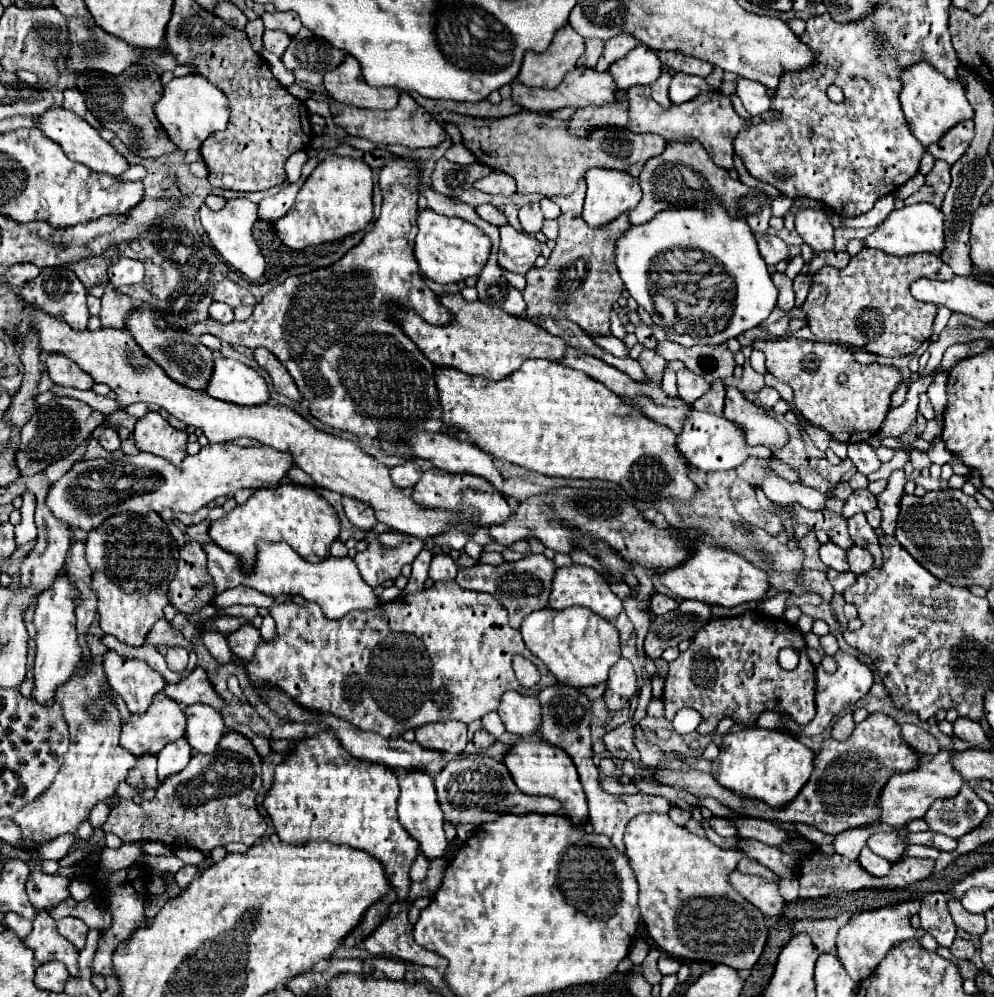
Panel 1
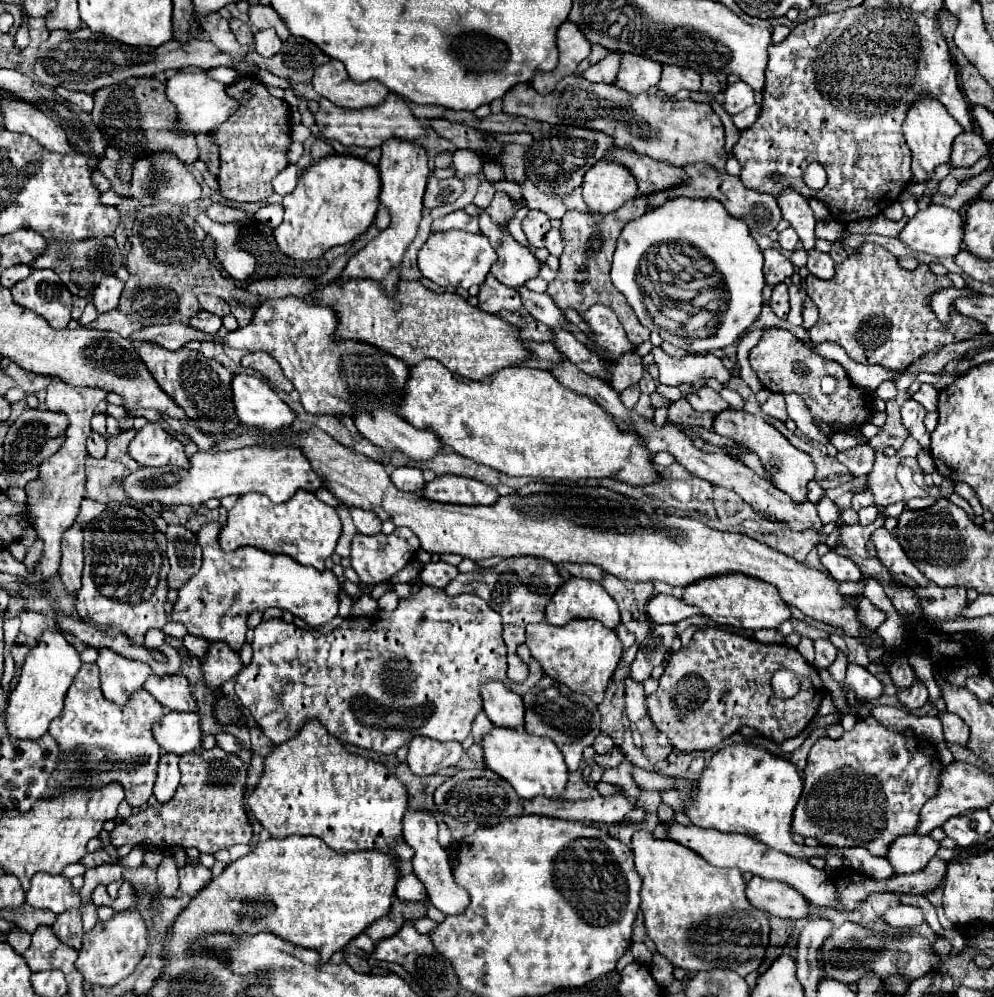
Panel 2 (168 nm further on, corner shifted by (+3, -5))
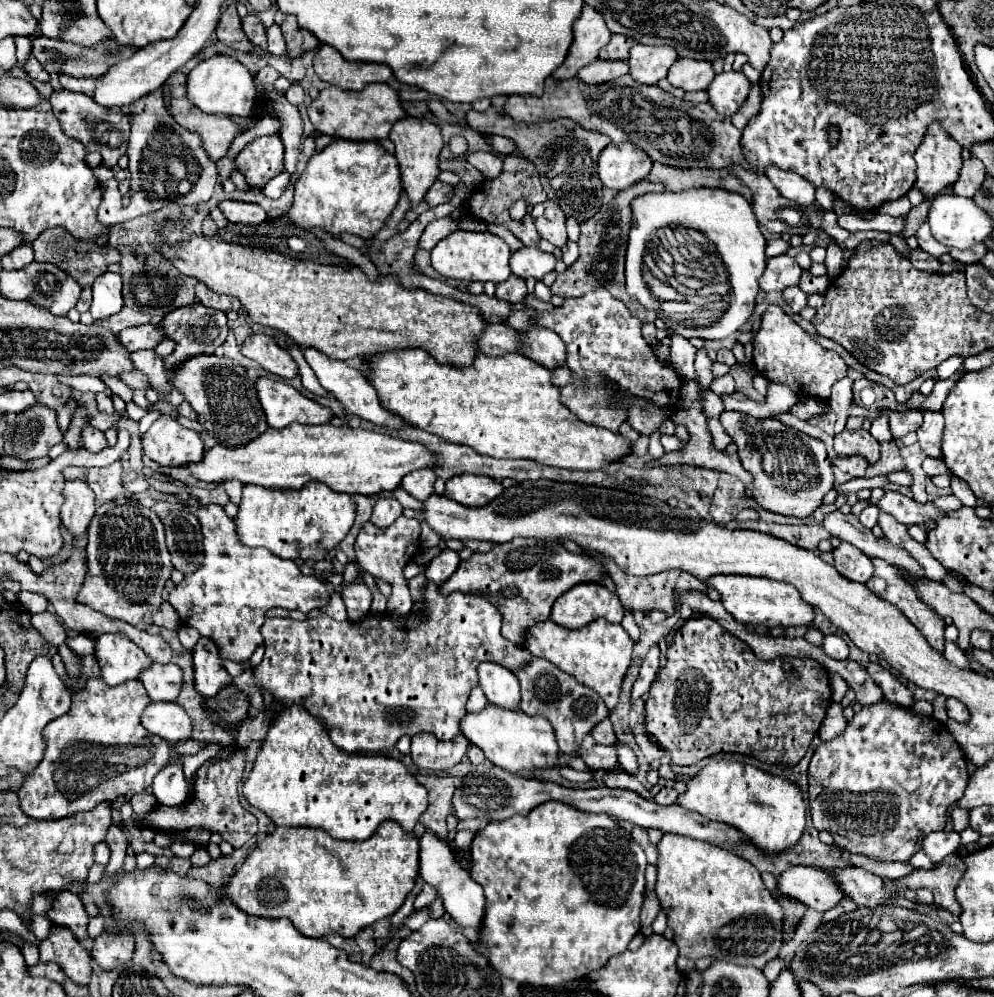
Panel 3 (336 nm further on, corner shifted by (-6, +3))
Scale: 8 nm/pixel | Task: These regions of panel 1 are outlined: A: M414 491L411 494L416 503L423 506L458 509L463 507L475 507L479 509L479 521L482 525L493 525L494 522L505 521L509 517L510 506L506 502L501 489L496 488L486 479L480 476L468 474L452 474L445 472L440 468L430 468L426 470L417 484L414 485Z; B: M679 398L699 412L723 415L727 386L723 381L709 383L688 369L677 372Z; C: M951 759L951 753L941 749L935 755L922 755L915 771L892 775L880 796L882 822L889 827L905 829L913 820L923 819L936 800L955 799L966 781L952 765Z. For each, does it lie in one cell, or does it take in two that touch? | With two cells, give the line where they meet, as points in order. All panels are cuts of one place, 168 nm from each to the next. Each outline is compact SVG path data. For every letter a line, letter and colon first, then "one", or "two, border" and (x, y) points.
A: one
B: two, border (711, 383), (710, 389), (692, 404)
C: one

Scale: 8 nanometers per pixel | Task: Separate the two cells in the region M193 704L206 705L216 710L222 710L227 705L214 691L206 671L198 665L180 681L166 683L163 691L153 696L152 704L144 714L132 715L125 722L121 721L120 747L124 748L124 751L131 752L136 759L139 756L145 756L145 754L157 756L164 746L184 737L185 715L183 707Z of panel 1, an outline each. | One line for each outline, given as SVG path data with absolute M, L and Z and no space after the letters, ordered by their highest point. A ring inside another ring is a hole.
M198 665L180 681L166 683L163 691L166 696L169 696L177 704L181 704L182 707L201 704L222 710L227 705L214 691L206 671Z
M160 691L153 696L152 704L144 714L132 715L125 722L121 721L119 743L124 751L131 752L136 759L139 756L145 756L145 754L157 756L164 746L184 737L184 730L185 715L183 707L166 696L164 691Z

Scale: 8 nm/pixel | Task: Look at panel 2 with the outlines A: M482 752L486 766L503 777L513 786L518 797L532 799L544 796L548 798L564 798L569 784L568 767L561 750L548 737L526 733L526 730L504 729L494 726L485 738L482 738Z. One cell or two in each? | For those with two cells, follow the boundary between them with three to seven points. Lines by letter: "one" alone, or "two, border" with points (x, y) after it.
A: one

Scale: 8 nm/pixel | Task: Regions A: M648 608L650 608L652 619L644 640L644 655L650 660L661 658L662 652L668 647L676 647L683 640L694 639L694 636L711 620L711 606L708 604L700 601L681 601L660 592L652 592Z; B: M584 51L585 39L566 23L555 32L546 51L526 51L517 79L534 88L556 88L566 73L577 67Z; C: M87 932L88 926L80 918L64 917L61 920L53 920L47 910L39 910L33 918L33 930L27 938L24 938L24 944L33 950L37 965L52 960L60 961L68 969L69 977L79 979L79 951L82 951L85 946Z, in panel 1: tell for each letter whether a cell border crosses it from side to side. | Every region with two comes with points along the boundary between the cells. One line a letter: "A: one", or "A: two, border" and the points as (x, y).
A: two, border (679, 600), (675, 610), (652, 617)
B: one
C: two, border (57, 920), (57, 930), (79, 950)

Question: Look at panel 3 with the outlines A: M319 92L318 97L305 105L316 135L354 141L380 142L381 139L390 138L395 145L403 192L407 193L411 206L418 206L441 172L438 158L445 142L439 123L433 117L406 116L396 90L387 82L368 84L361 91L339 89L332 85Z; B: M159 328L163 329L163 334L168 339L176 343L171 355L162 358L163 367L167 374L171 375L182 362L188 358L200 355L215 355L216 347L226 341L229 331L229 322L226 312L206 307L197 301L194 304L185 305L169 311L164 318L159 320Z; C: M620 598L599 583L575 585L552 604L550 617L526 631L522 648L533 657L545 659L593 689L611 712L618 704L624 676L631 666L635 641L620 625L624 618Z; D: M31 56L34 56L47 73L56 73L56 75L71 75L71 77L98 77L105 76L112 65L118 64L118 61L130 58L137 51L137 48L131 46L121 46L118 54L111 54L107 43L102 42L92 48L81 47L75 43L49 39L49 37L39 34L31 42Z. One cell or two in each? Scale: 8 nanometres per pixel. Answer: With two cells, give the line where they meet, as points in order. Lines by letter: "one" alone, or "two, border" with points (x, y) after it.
A: two, border (406, 116), (400, 118), (391, 127), (388, 134), (389, 137)
B: one
C: two, border (549, 617), (554, 622), (572, 629), (579, 628), (598, 617), (619, 623)
D: one

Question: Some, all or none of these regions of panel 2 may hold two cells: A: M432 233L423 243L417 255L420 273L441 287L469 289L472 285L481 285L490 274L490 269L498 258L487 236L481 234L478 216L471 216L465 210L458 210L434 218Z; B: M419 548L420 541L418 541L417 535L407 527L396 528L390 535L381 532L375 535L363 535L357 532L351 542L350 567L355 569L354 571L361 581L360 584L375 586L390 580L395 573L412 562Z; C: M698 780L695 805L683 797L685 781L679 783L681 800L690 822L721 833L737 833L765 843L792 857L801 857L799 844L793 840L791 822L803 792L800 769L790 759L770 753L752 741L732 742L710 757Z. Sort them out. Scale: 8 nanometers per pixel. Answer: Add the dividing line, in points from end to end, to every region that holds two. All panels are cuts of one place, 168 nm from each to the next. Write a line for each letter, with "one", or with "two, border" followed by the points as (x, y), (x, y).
A: two, border (432, 232), (459, 229), (480, 234)
B: one
C: one

